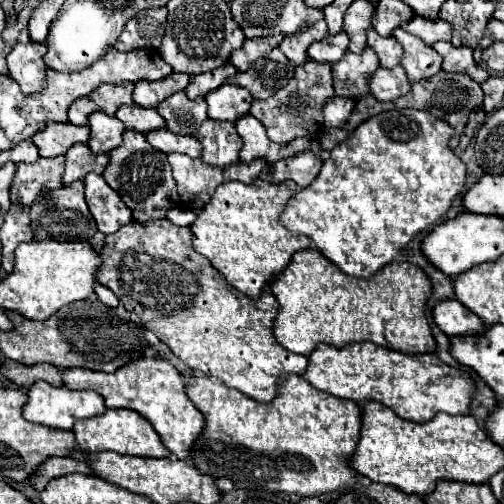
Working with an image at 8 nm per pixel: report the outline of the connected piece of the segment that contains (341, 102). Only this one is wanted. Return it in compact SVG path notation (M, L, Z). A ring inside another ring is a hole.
M333 97L325 103L323 107L323 117L325 117L325 125L327 127L341 127L351 111L355 107L355 101L353 99L347 99L347 97Z

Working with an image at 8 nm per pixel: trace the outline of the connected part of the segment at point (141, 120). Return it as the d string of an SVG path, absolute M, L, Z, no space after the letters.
M121 105L115 113L127 129L137 129L141 133L165 127L165 119L155 109L145 109L139 105Z

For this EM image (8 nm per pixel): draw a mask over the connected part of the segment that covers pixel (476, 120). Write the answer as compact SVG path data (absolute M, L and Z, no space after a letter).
M475 109L475 111L469 113L469 123L467 123L467 127L465 127L463 135L461 135L461 141L459 141L459 149L461 149L461 151L469 145L469 141L471 141L471 137L473 137L475 129L477 129L483 121L485 121L485 113L483 113L483 109Z

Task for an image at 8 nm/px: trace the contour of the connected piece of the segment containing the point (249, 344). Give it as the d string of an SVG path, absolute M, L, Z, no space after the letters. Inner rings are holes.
M149 219L145 223L131 221L117 233L105 235L105 245L99 251L101 265L95 273L95 279L109 287L123 307L131 309L141 319L141 323L153 331L187 367L219 377L227 387L239 389L255 401L269 403L277 393L281 377L289 373L305 373L307 357L295 355L275 341L271 325L279 305L269 287L261 291L259 299L249 299L247 295L233 289L209 261L195 253L191 241L193 233L189 227L177 227L169 219Z

